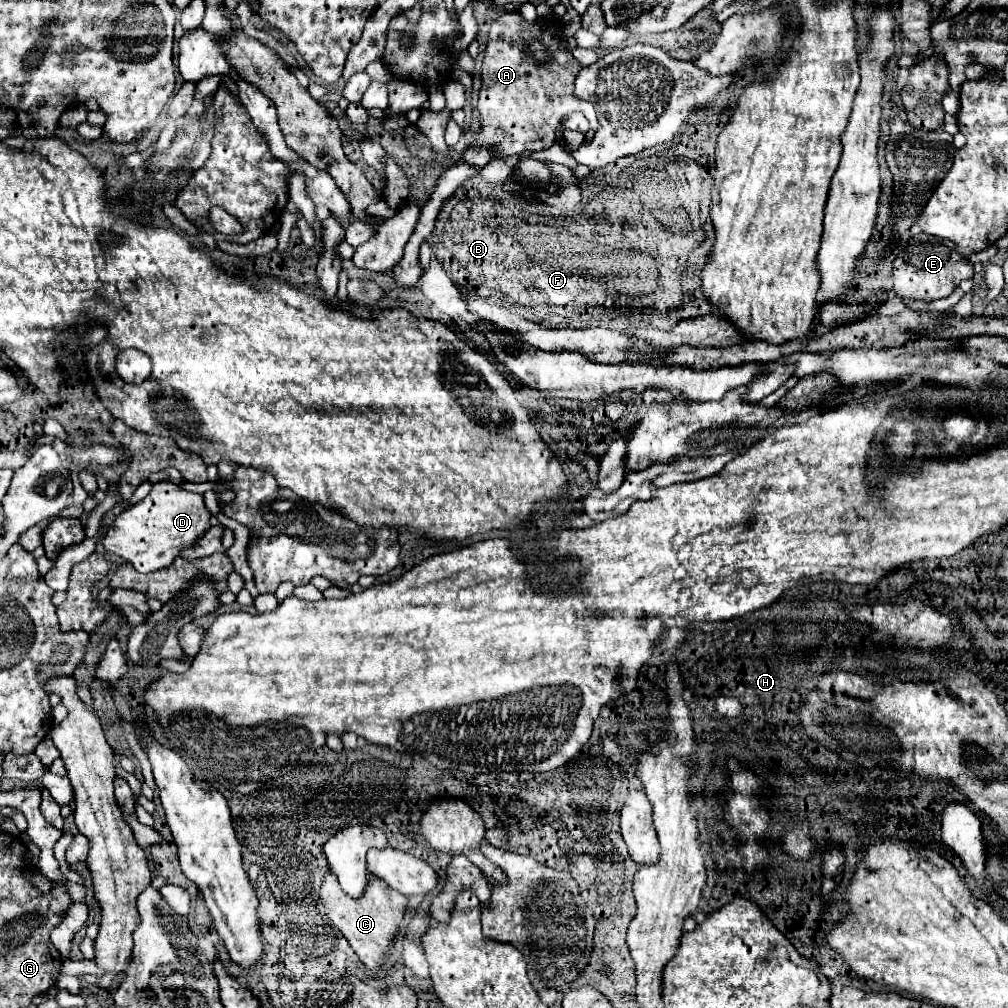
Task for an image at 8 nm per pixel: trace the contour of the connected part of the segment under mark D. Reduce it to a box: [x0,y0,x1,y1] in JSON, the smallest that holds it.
[103,481,211,573]

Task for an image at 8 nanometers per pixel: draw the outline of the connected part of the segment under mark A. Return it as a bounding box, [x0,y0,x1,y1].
[471,11,597,159]

